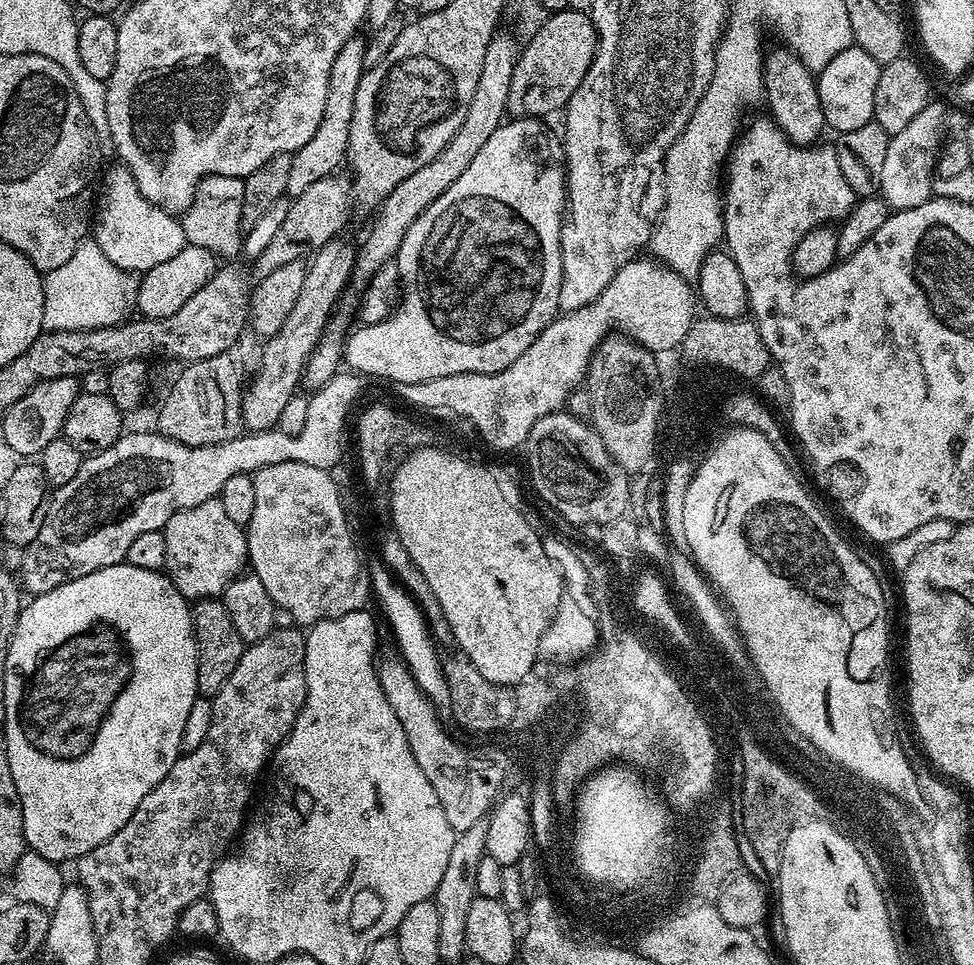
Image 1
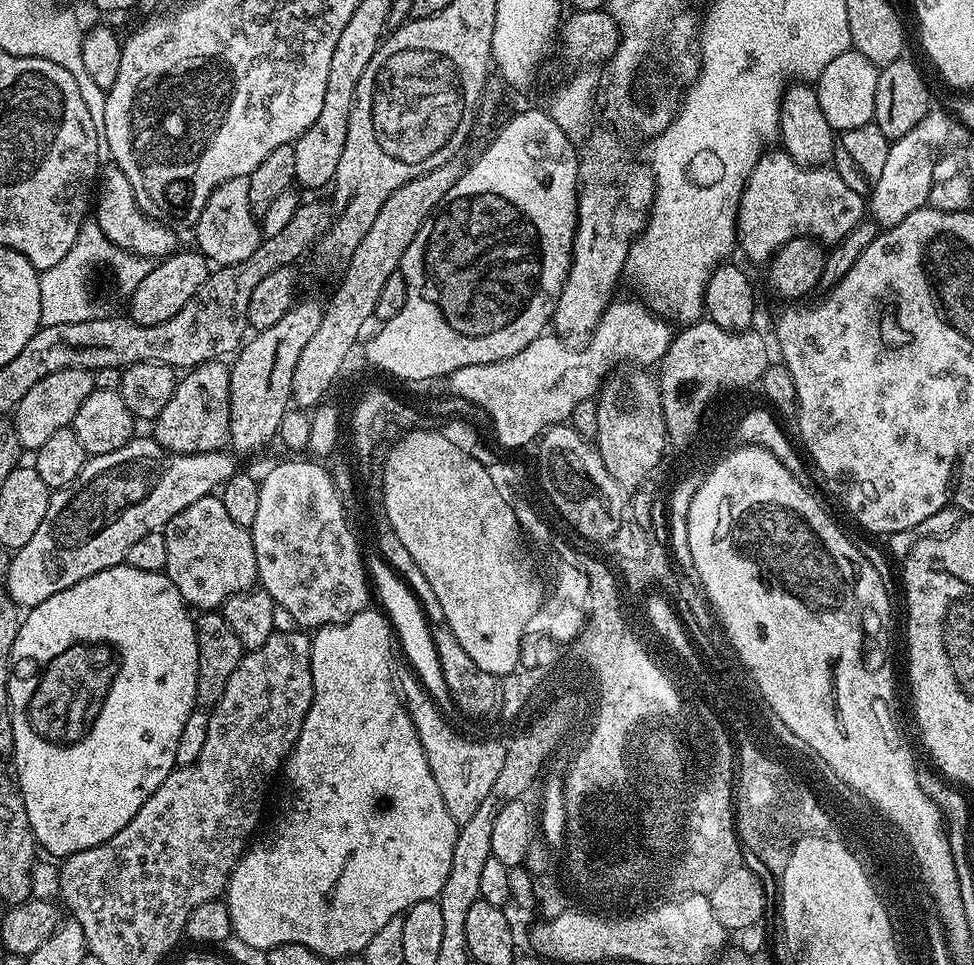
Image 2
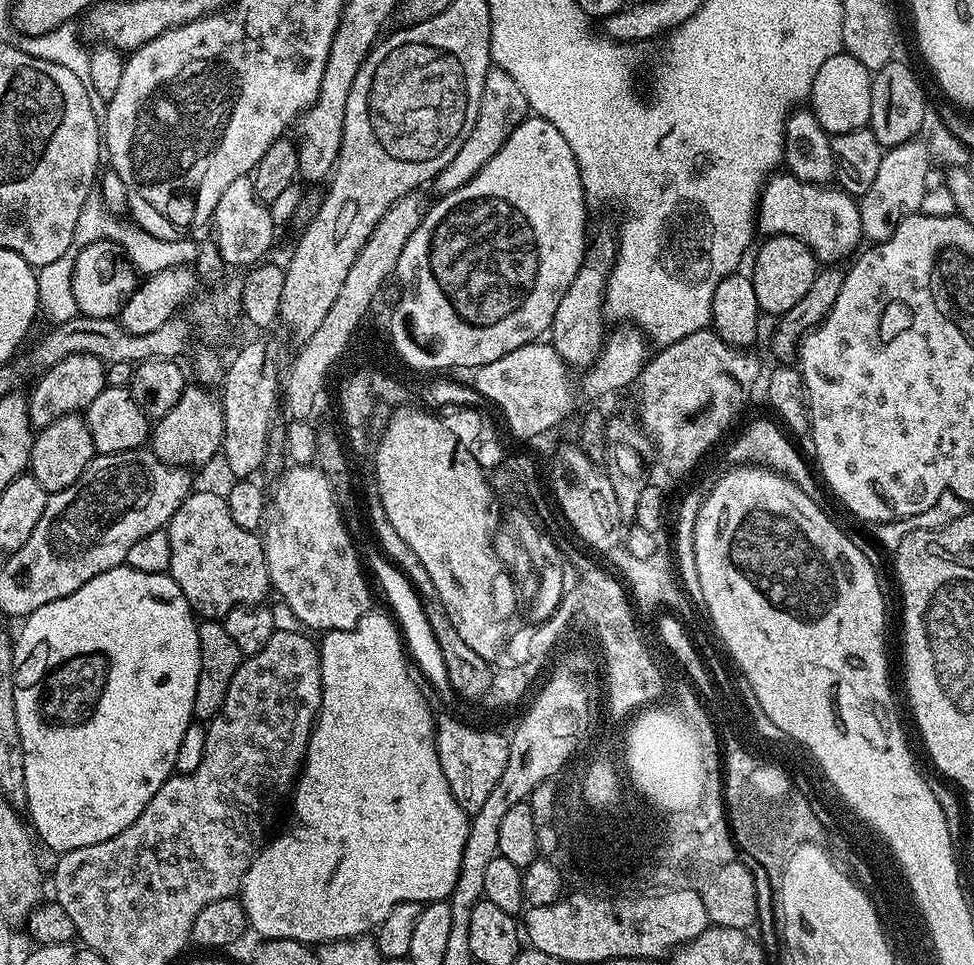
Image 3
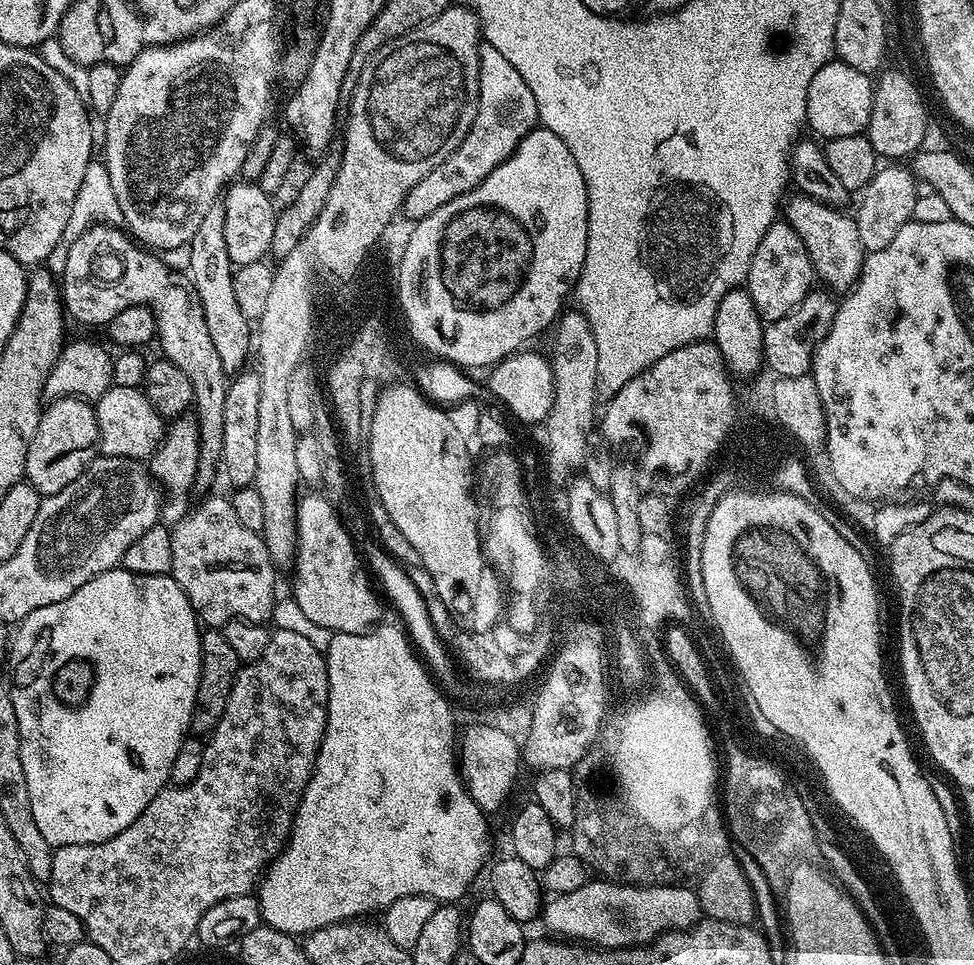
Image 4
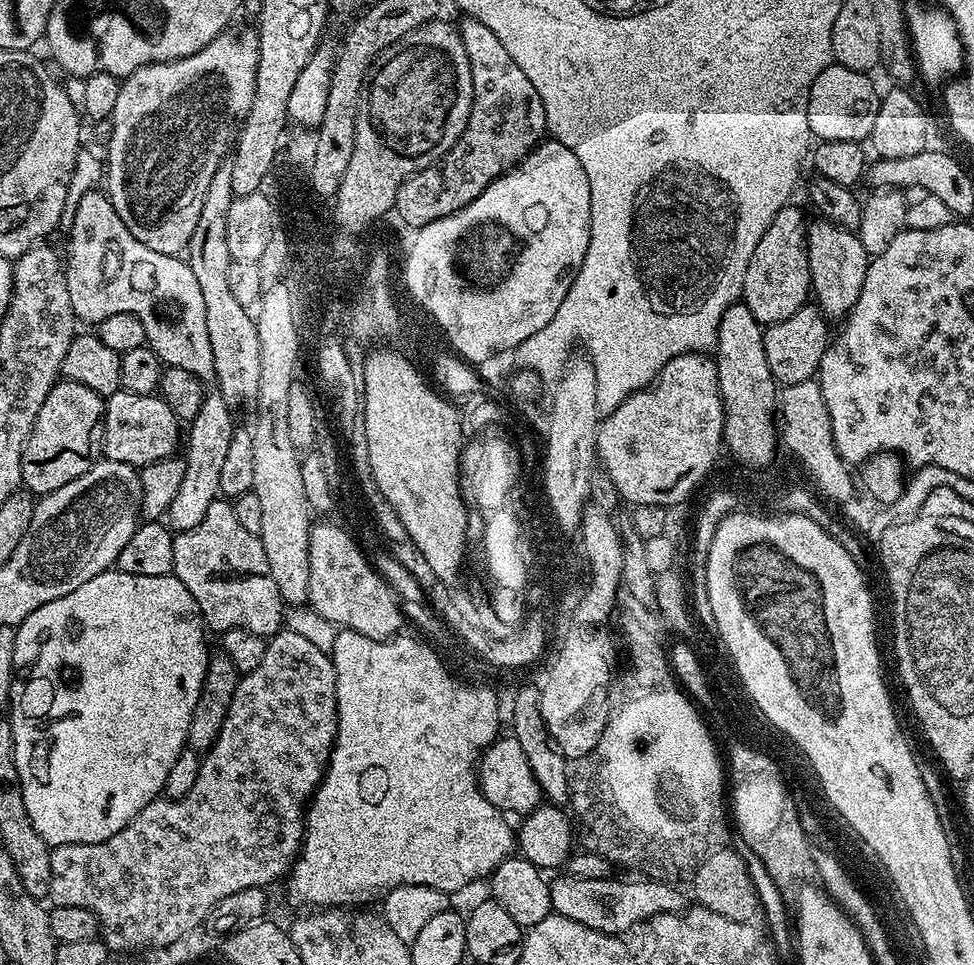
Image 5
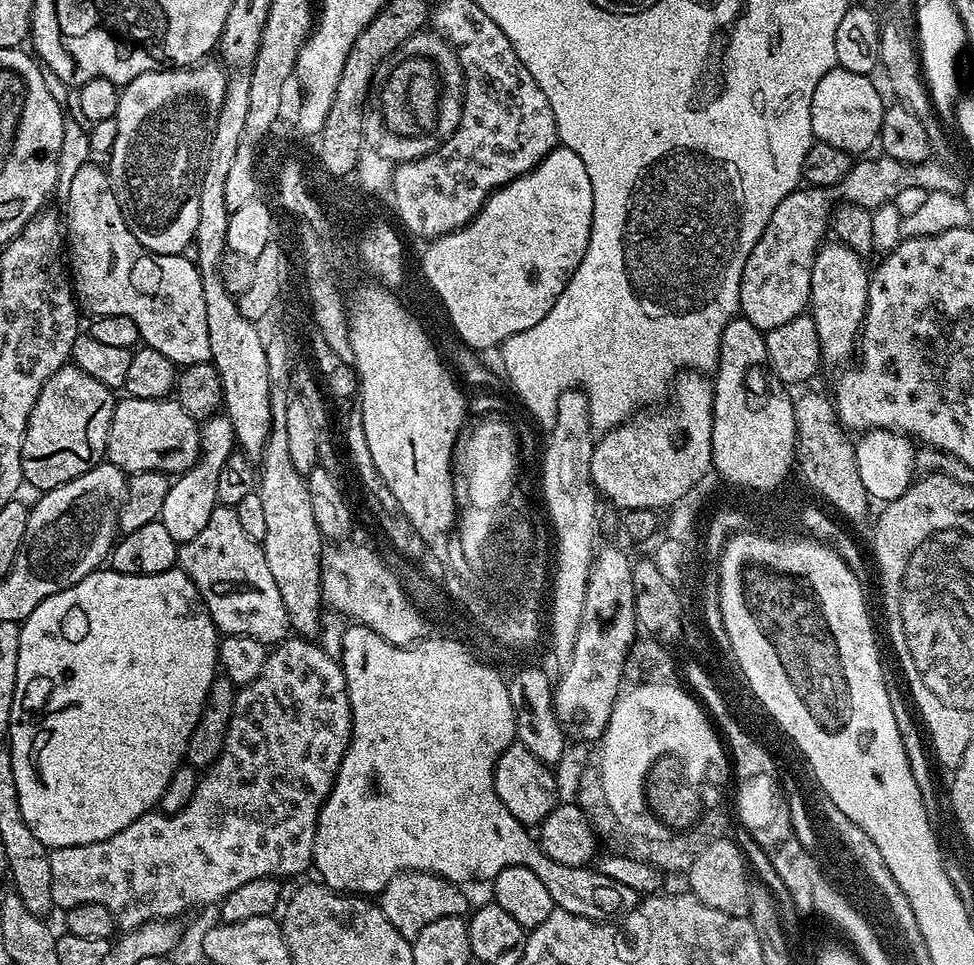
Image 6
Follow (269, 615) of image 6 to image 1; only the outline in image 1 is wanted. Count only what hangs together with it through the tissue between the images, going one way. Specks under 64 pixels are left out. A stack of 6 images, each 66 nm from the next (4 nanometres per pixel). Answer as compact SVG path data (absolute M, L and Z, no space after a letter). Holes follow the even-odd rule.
M219 498L198 502L190 510L178 510L162 529L166 538L163 571L189 602L219 597L245 571L248 564L248 533L226 515Z

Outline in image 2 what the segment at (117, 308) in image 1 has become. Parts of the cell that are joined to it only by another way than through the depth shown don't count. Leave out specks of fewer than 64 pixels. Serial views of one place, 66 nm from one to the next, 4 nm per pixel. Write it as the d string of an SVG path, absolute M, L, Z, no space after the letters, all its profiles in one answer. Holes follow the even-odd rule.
M85 219L84 225L80 228L78 238L74 246L70 246L66 258L61 258L56 265L43 269L40 272L40 297L42 298L42 314L40 323L43 327L62 326L66 322L86 322L94 320L98 315L96 300L88 289L88 271L92 264L112 264L116 271L116 284L130 294L150 274L153 261L147 256L135 256L132 252L125 252L111 244L102 234L102 230L96 225L95 219Z

